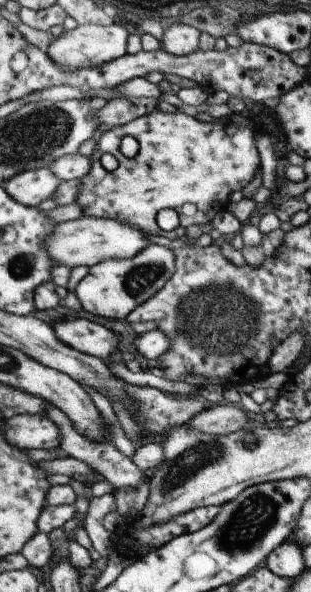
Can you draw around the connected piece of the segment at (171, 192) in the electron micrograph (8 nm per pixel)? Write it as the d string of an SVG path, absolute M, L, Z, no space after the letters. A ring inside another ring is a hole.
M154 111L120 127L113 127L100 137L99 150L91 155L92 169L83 177L78 205L82 208L82 214L86 217L120 220L122 223L131 223L134 227L143 228L148 235L162 235L168 239L184 239L186 228L191 225L212 224L214 218L224 210L228 210L230 195L234 191L246 189L248 183L256 177L262 159L256 145L256 133L258 129L250 129L246 125L235 127L230 115L216 121L203 122L181 112L165 113ZM132 136L139 144L138 153L133 158L128 158L122 151L122 139ZM111 153L117 158L118 167L107 171L99 165L102 155ZM162 209L174 209L179 216L179 226L173 230L160 229L156 217Z

